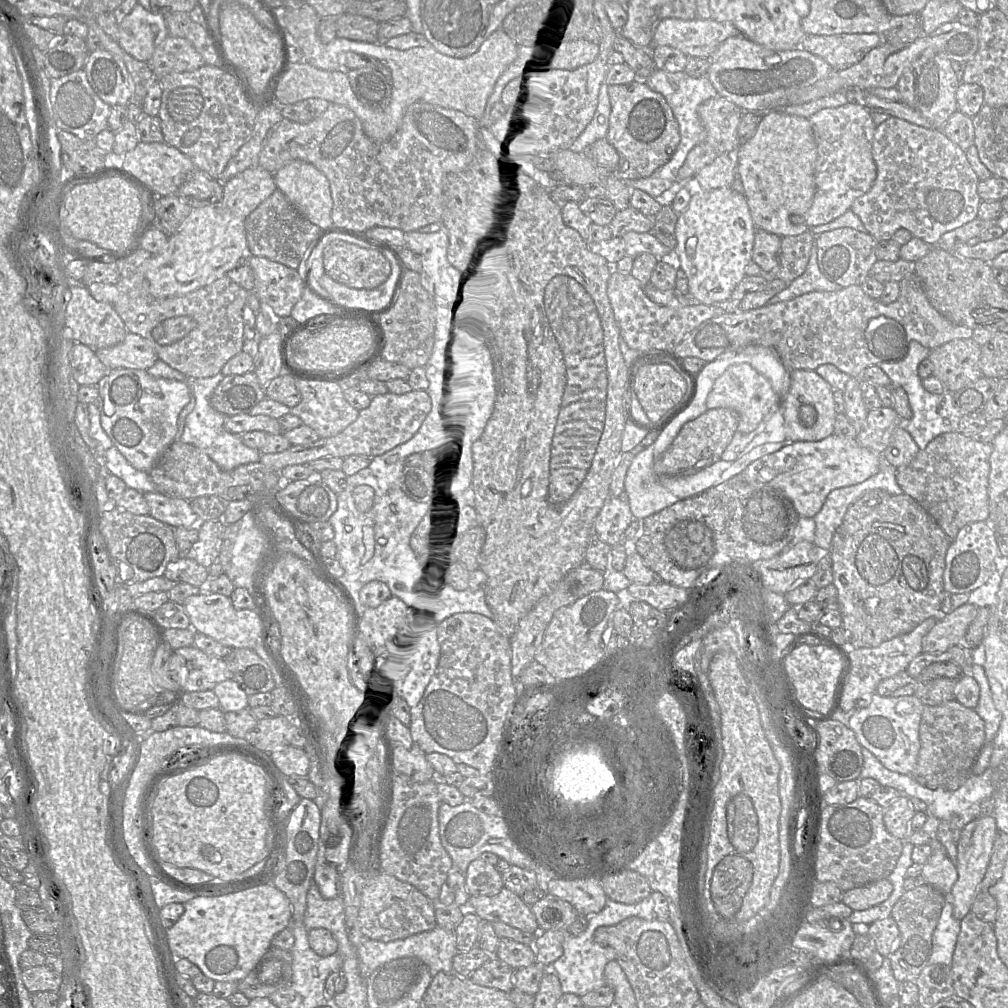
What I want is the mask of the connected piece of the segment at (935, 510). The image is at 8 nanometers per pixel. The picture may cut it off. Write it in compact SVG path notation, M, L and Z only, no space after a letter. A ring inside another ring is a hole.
M959 431L936 436L906 466L897 468L897 482L939 524L952 541L965 525L990 516L988 483L992 443L982 443Z

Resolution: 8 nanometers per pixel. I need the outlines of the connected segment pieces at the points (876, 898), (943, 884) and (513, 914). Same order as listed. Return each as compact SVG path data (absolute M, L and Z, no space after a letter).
M888 878L843 892L842 902L853 911L862 911L886 901L893 891Z
M933 852L923 865L921 875L927 883L937 888L944 895L951 893L952 887L958 879L956 865L945 853Z
M505 887L494 896L470 896L466 910L475 912L482 921L503 922L526 934L535 937L538 934L538 924L531 907Z

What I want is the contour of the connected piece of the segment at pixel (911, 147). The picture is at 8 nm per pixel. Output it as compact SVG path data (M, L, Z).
M890 116L876 127L872 155L877 168L876 180L867 193L854 200L850 210L860 218L867 232L877 242L888 241L898 229L906 229L913 237L933 246L946 232L977 218L982 202L977 192L980 180L971 168L966 152L942 130L924 128Z

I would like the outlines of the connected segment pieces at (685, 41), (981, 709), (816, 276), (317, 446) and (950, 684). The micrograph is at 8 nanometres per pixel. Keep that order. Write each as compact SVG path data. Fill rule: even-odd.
M666 18L659 22L648 50L670 46L688 57L709 59L723 41L739 34L731 22L718 22L712 18Z
M974 664L972 676L980 687L978 704L974 708L984 721L985 741L992 742L1001 723L1002 715L996 709L984 666Z
M814 243L805 272L771 298L766 305L792 300L813 291L834 292L841 288L840 285L828 280L821 273L817 262L817 246Z
M412 390L406 394L386 394L373 396L370 405L359 411L357 419L335 436L320 438L307 445L291 445L280 453L261 454L259 462L270 469L281 471L283 468L309 463L324 457L346 458L351 455L375 457L410 440L433 407L433 398L429 390Z
M953 661L932 663L916 678L914 695L923 705L939 705L955 699L956 687L964 671Z

